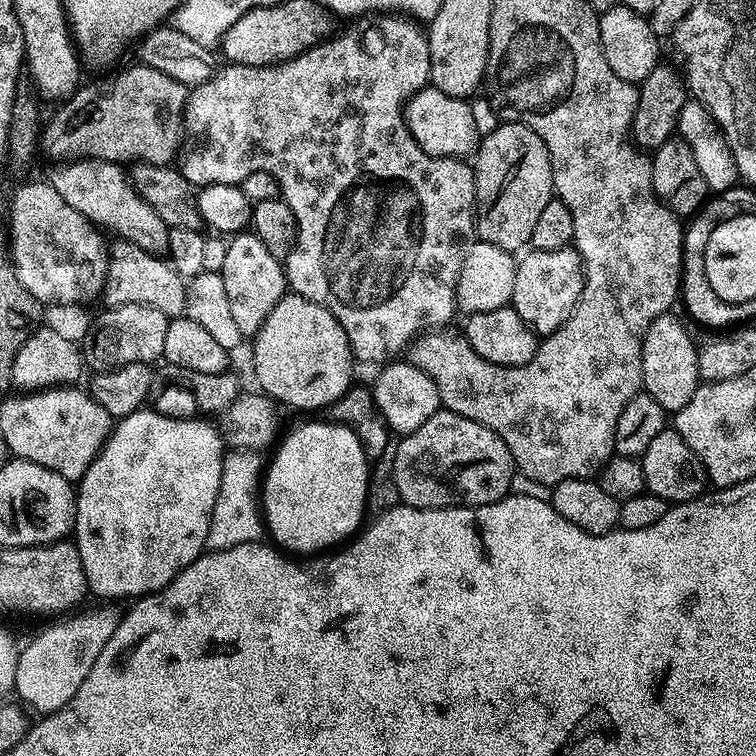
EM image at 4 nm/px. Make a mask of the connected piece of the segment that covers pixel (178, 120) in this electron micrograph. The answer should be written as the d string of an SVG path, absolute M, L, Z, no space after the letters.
M136 62L133 68L124 68L109 84L100 84L96 89L81 86L59 105L60 108L47 121L42 132L42 146L56 158L87 158L105 160L121 166L133 162L168 166L177 159L185 135L184 108L188 105L190 88L175 81L167 74Z

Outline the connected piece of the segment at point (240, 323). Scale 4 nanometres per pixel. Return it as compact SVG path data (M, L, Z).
M245 230L228 240L226 262L220 271L222 282L226 282L226 295L230 298L230 310L241 337L255 337L256 331L266 322L266 314L278 306L286 294L284 264L262 246L262 242L251 231Z

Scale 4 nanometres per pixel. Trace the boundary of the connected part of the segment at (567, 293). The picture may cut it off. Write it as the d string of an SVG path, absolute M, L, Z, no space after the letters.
M572 246L545 252L532 250L529 253L525 260L521 259L516 265L514 294L510 306L537 337L543 338L558 330L566 322L566 318L570 318L584 289L584 261Z

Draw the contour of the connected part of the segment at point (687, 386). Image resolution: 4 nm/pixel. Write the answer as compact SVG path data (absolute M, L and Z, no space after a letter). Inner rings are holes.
M665 314L654 318L650 322L650 330L646 330L642 342L642 385L643 391L647 392L658 406L662 406L665 413L674 414L694 398L696 389L702 381L698 370L698 344L692 341L688 333L689 325L683 319Z

